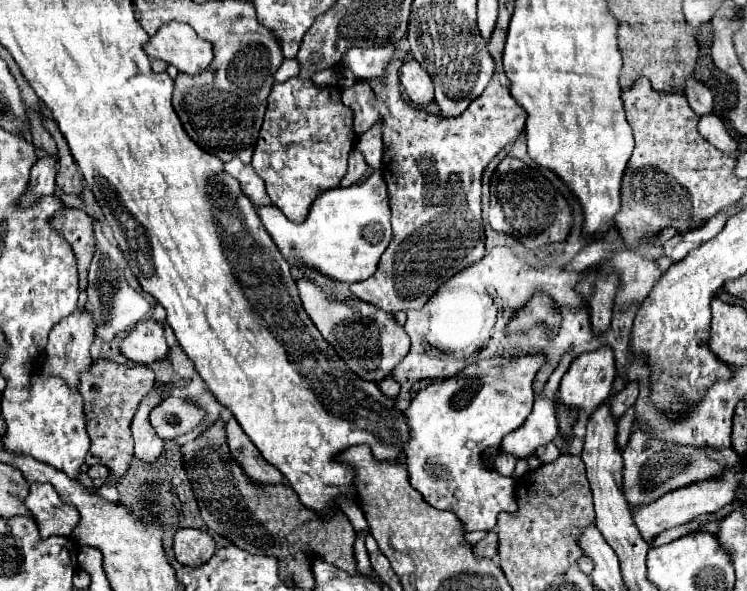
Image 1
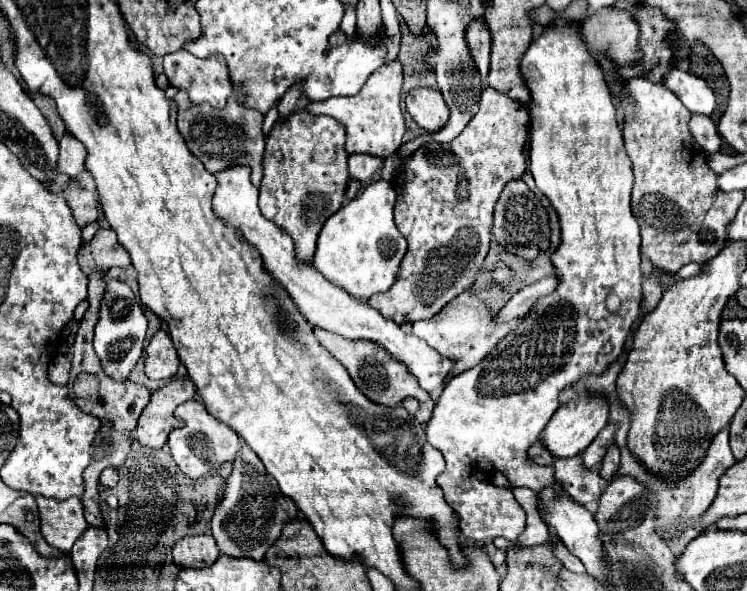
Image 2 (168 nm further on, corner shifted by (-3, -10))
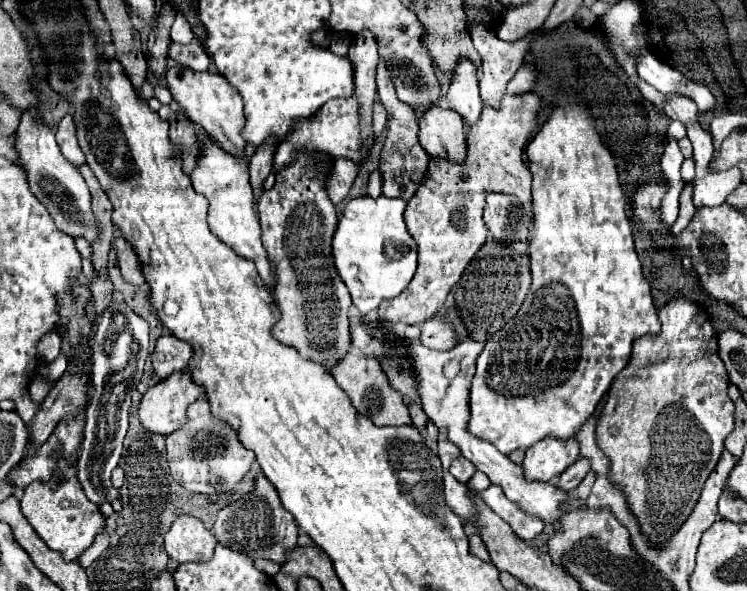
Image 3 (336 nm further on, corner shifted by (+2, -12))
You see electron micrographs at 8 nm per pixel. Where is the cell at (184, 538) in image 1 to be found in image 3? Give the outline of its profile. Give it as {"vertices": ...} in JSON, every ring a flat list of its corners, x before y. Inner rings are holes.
{"vertices":[[179,516,165,534,165,550,169,558,179,564,209,560,213,556,215,544,217,540,213,532,193,516]]}

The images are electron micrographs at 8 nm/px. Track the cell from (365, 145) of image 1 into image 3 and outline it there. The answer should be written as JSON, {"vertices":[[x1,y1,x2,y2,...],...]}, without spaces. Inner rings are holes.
{"vertices":[[335,158,333,172,331,172,331,176,325,178,325,186,327,186,329,198,333,204,339,204,347,196,353,180,357,178,357,172,359,172,359,166,353,160]]}

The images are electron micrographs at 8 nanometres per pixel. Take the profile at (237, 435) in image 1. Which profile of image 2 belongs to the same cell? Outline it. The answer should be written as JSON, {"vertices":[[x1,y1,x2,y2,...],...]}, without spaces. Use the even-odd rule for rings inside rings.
{"vertices":[[242,444,242,450,232,464,232,474,228,476,222,502,212,518,212,536,218,550,234,558,246,556,252,560,262,560,270,548,270,542,278,538,284,522,292,520,296,514,296,504,280,492,274,478,266,474,260,458,246,444]]}

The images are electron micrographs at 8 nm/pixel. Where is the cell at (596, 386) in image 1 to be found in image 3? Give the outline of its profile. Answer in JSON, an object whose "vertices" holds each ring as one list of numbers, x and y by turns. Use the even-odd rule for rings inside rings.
{"vertices":[[541,440,527,448,523,474,533,482,549,482,577,460,577,440]]}

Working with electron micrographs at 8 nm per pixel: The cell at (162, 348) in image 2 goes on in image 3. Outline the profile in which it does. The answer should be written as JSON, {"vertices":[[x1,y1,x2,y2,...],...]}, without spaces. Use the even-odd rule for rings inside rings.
{"vertices":[[165,334,157,340,155,352,151,354,153,370,159,378,167,378,173,372,187,370,187,364,193,356,191,344,175,338,173,334]]}

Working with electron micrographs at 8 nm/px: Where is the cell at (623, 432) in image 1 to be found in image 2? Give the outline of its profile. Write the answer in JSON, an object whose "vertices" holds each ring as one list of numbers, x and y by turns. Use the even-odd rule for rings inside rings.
{"vertices":[[612,444,604,456,604,462,602,462,602,468,600,468,600,476,602,478,612,478,616,474,620,466,620,448,616,448,616,444]]}

